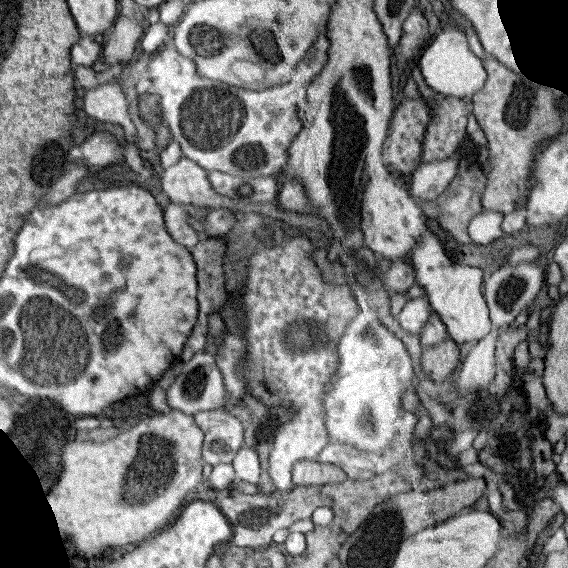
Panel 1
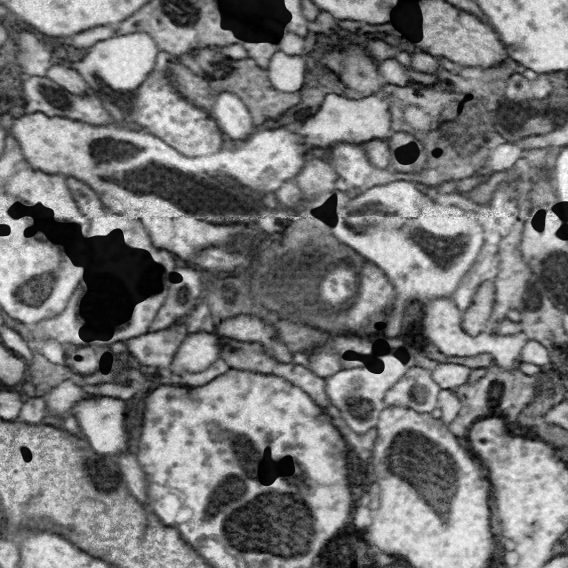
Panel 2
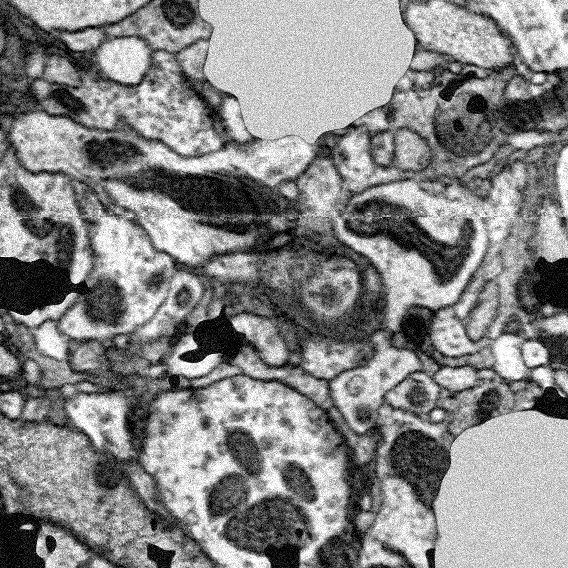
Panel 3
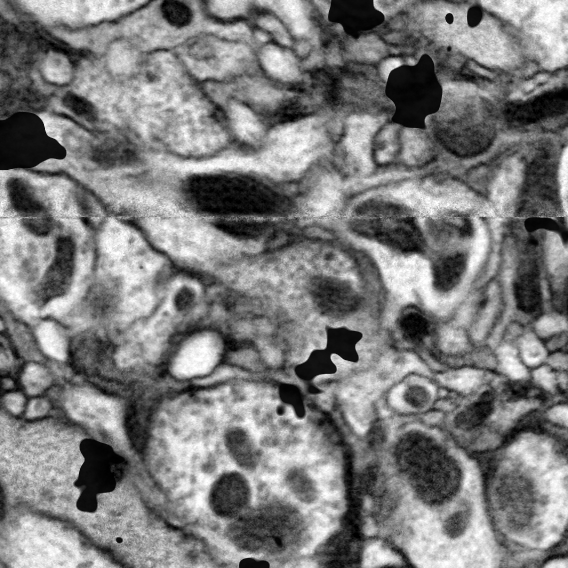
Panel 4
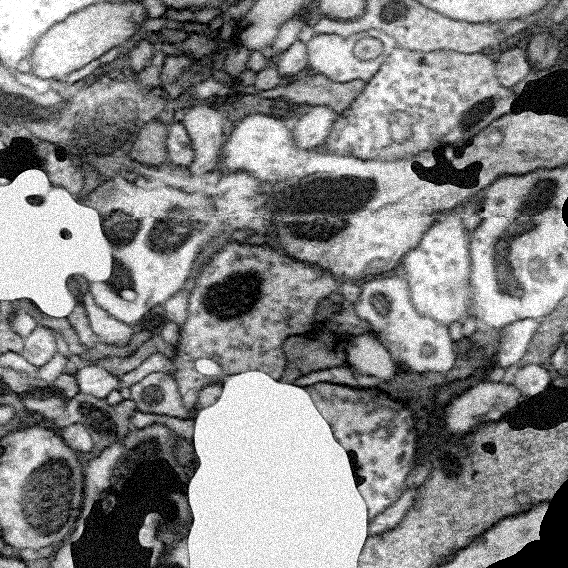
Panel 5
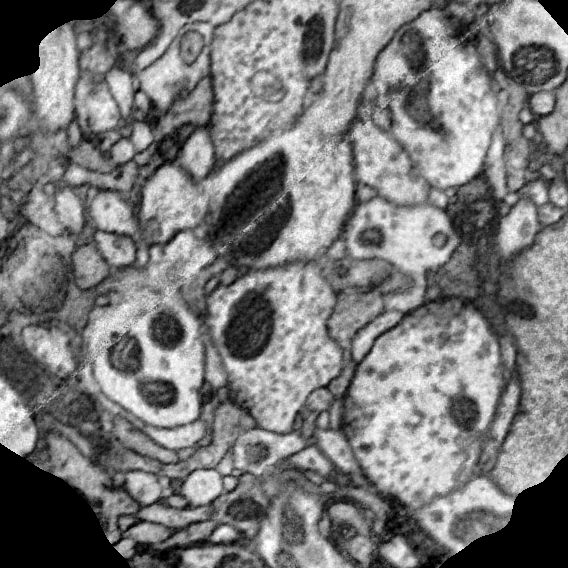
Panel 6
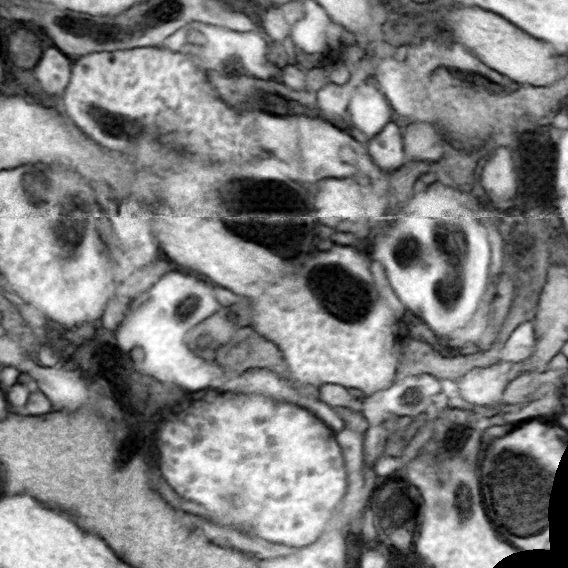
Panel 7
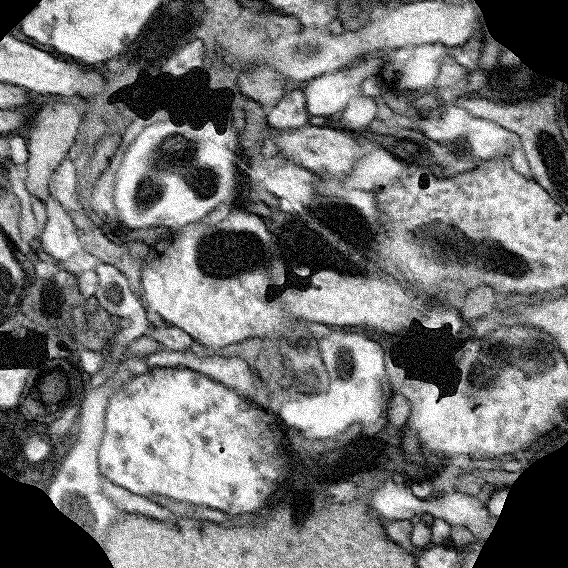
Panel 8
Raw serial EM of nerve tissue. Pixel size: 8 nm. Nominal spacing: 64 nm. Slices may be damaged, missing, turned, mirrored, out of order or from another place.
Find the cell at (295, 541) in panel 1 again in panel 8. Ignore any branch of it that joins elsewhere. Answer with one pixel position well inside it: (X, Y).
(64, 183)

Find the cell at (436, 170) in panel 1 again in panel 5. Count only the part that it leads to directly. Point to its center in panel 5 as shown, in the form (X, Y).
(309, 131)

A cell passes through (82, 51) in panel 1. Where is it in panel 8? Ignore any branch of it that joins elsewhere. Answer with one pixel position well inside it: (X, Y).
(419, 535)

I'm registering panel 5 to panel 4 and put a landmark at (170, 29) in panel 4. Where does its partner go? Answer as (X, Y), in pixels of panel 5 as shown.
(397, 29)

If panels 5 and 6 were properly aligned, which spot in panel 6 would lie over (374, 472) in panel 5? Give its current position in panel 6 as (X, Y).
(475, 366)

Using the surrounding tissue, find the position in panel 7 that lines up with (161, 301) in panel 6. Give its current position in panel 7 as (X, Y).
(387, 217)

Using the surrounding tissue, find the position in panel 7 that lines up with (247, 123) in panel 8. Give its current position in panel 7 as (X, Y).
(413, 181)

